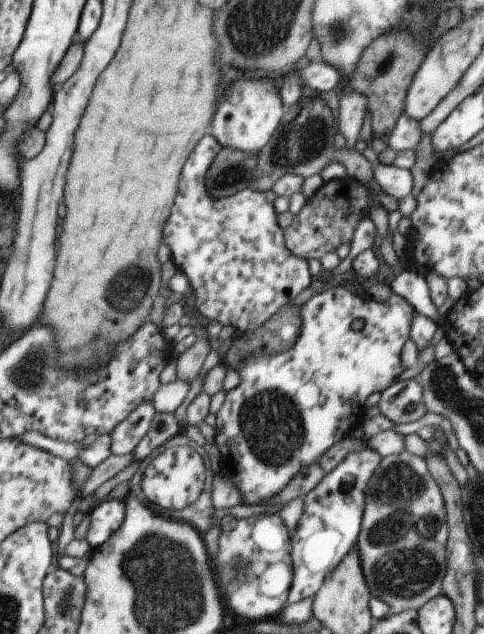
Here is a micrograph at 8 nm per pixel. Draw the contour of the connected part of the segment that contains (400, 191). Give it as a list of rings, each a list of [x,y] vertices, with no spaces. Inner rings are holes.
[[[366,146],[362,155],[372,164],[375,180],[388,196],[394,196],[396,200],[401,201],[412,195],[413,180],[410,169],[382,163],[372,146]]]

